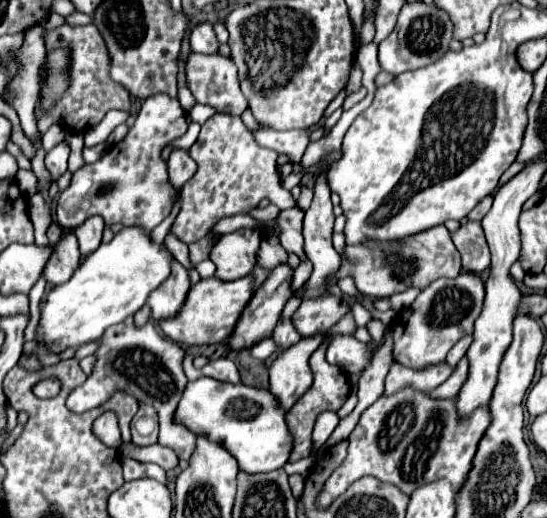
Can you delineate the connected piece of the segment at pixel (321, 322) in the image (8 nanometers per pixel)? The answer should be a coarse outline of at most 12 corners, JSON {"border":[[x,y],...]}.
{"border":[[332,294],[304,299],[292,315],[302,337],[326,333],[348,311]]}

